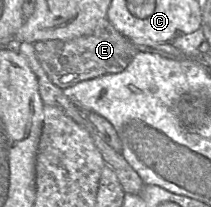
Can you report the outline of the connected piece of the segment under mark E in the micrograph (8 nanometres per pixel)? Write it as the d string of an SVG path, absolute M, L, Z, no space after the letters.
M106 18L101 19L88 35L66 41L39 41L34 43L34 50L50 81L61 89L105 74L120 73L127 68L138 52L136 46Z

